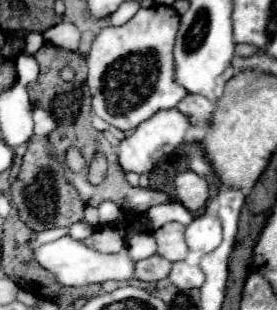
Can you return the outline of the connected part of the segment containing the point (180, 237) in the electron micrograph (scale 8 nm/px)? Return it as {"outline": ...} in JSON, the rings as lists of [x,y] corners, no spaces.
{"outline":[[[165,223],[161,229],[153,231],[157,239],[157,253],[169,261],[181,261],[187,257],[185,227],[181,223]]]}

